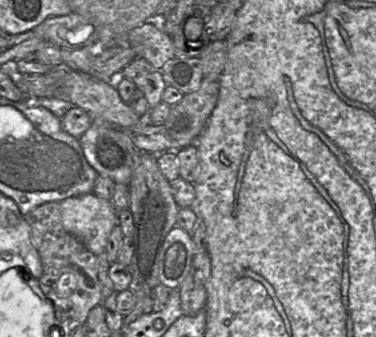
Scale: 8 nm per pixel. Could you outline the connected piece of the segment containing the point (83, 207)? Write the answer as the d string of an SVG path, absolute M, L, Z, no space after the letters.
M93 193L64 199L60 202L61 221L64 229L78 240L96 257L106 252L106 244L112 229L118 224L118 217L111 201L96 197Z

